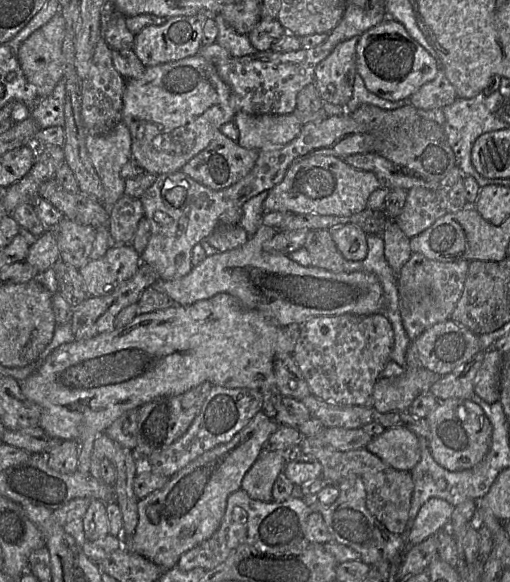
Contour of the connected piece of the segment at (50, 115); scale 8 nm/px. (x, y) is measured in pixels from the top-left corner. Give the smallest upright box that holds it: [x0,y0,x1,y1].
[31,79,65,129]

